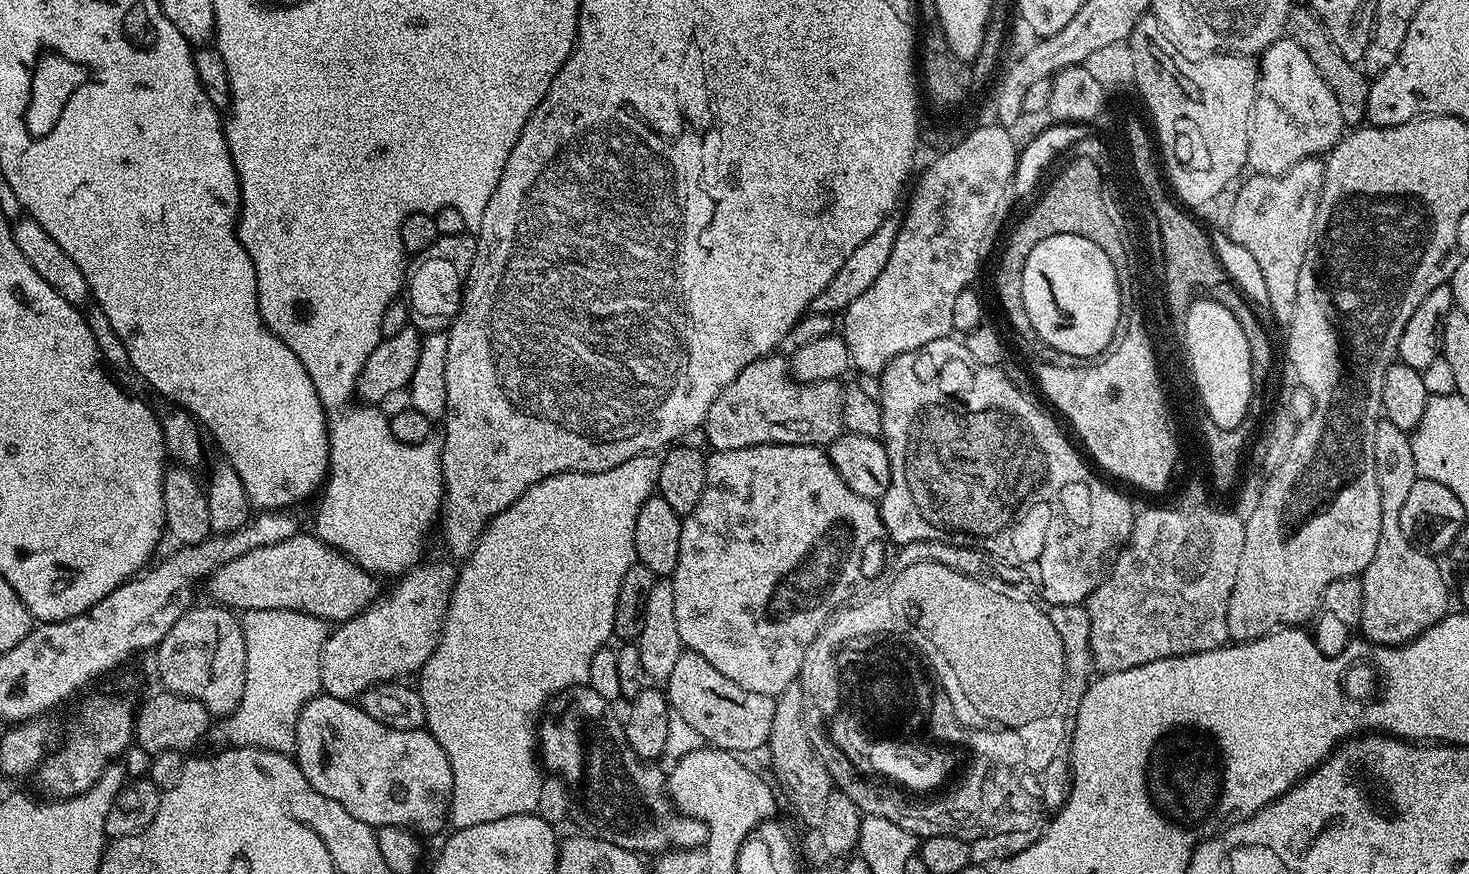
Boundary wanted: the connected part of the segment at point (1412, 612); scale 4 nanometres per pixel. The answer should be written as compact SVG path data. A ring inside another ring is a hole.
M1381 419L1374 426L1374 474L1378 474L1378 490L1382 498L1382 530L1378 534L1378 547L1374 549L1374 558L1370 558L1370 566L1360 576L1362 582L1362 618L1359 631L1363 639L1374 644L1391 644L1403 646L1416 640L1430 626L1449 615L1448 584L1444 581L1444 572L1435 564L1433 557L1423 548L1409 540L1400 525L1402 505L1410 494L1417 480L1412 437L1404 432L1394 422Z

